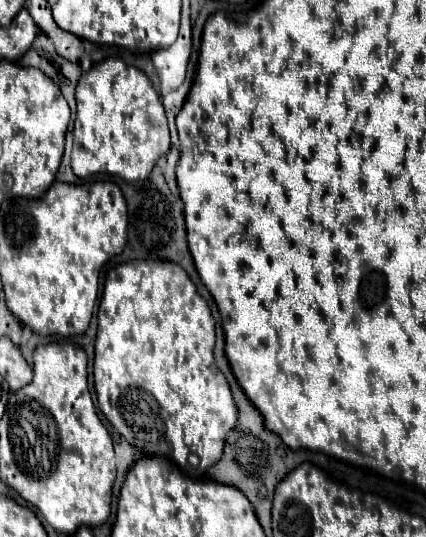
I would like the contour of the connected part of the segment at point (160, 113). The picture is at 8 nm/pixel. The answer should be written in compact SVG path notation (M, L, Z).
M107 58L95 64L87 74L79 78L75 98L77 98L77 118L71 150L71 168L75 176L87 178L97 172L111 172L127 182L139 182L151 174L151 168L155 166L159 156L169 152L171 136L165 108L143 70L127 66L121 58Z

